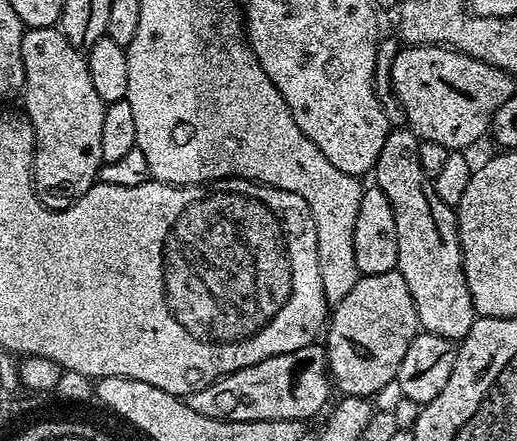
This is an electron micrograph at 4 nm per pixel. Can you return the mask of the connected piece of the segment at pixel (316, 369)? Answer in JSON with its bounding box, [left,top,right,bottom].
[188,342,332,422]

